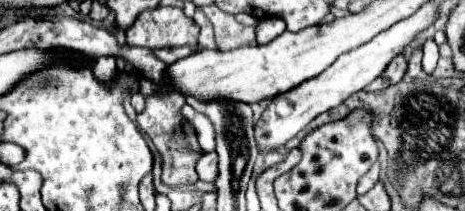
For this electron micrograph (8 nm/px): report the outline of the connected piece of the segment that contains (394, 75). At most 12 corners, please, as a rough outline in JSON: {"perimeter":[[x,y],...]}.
{"perimeter":[[402,54],[386,66],[366,90],[384,90],[398,84],[406,72]]}

